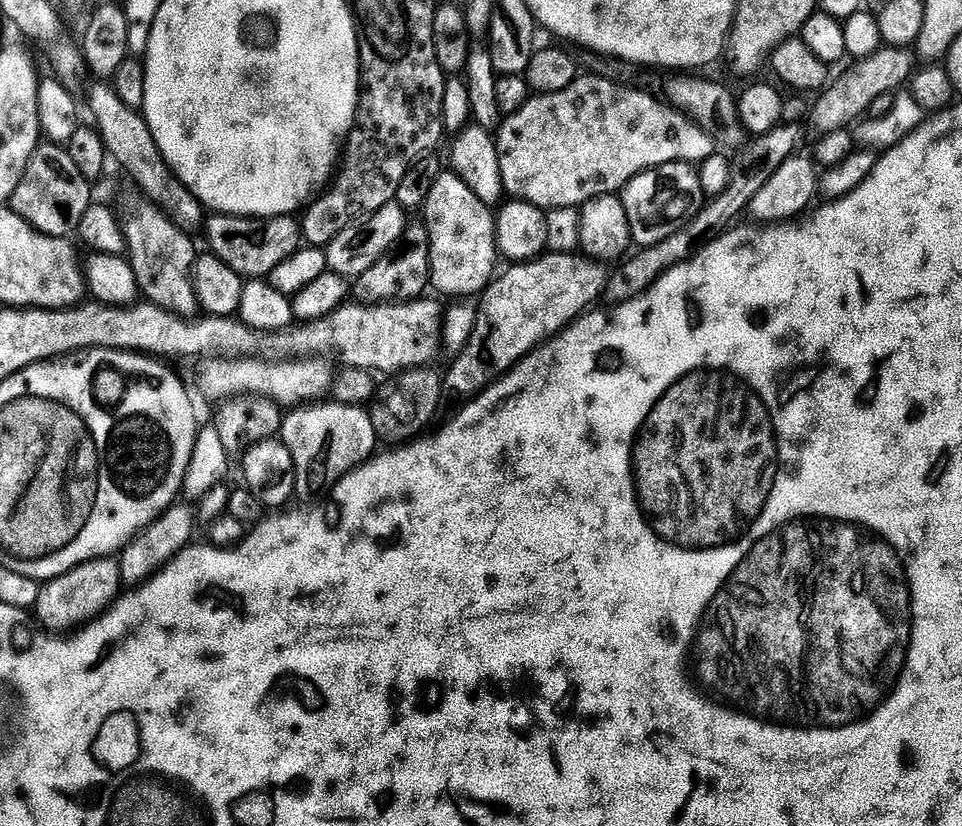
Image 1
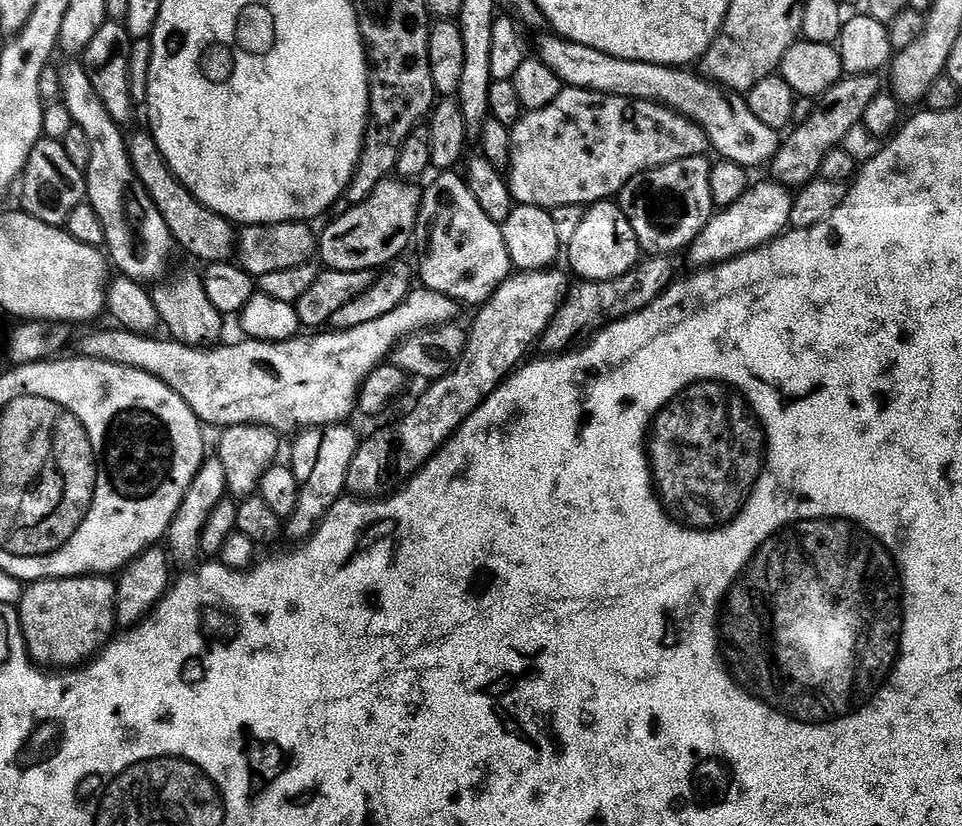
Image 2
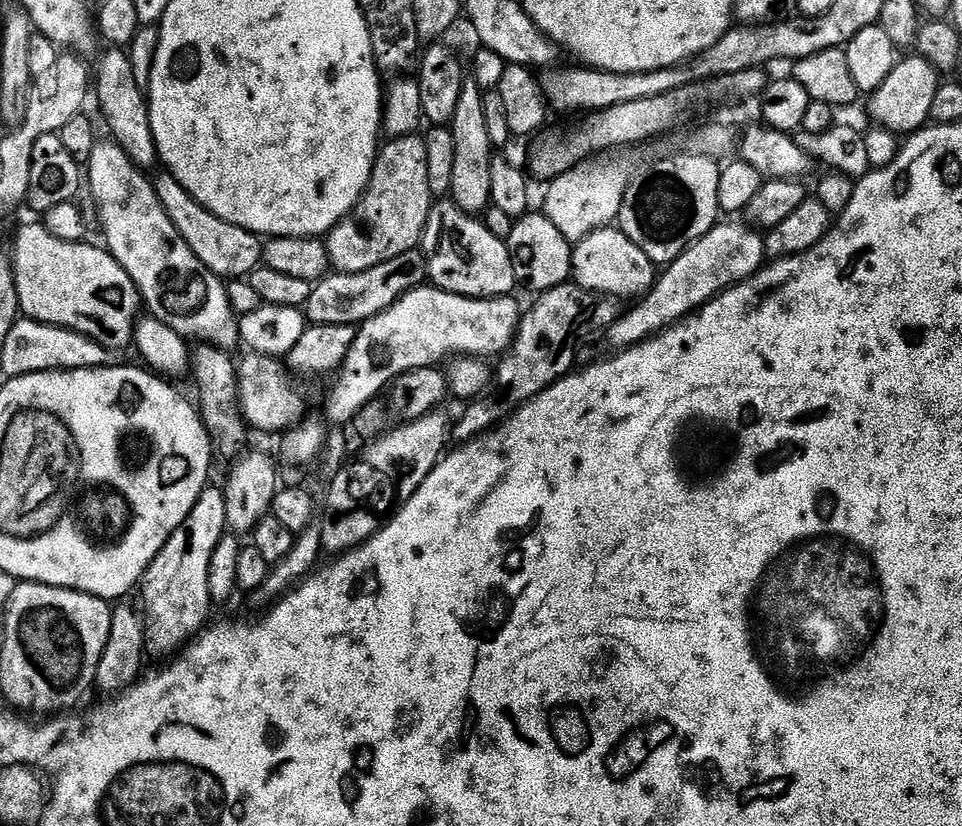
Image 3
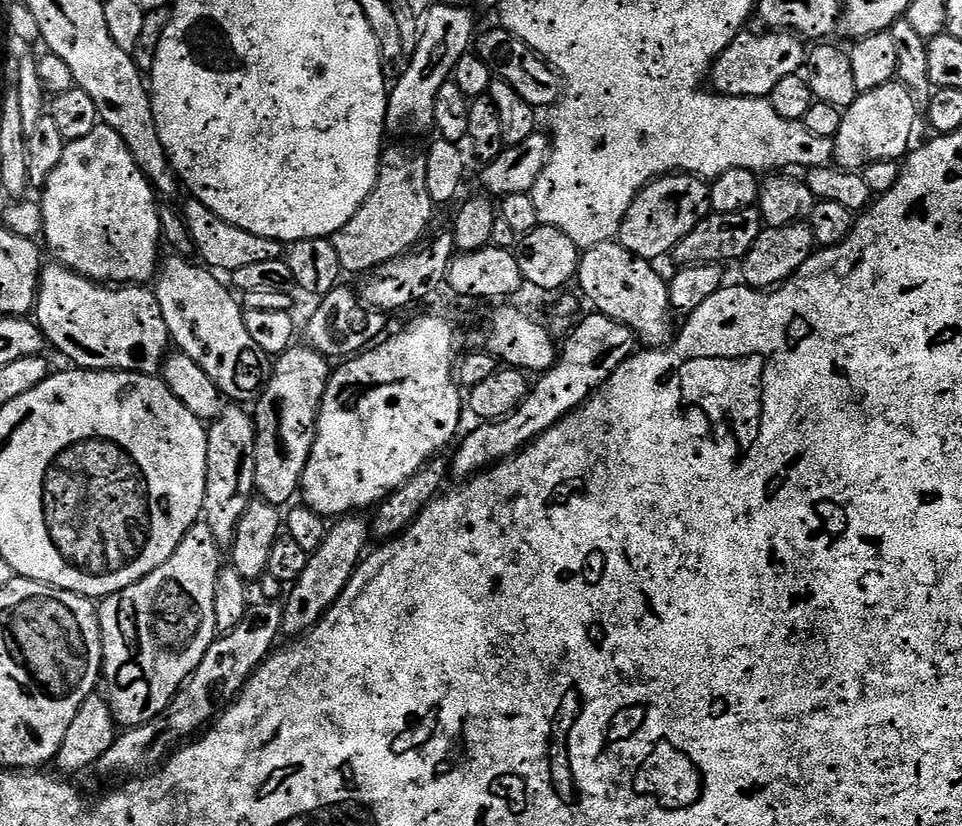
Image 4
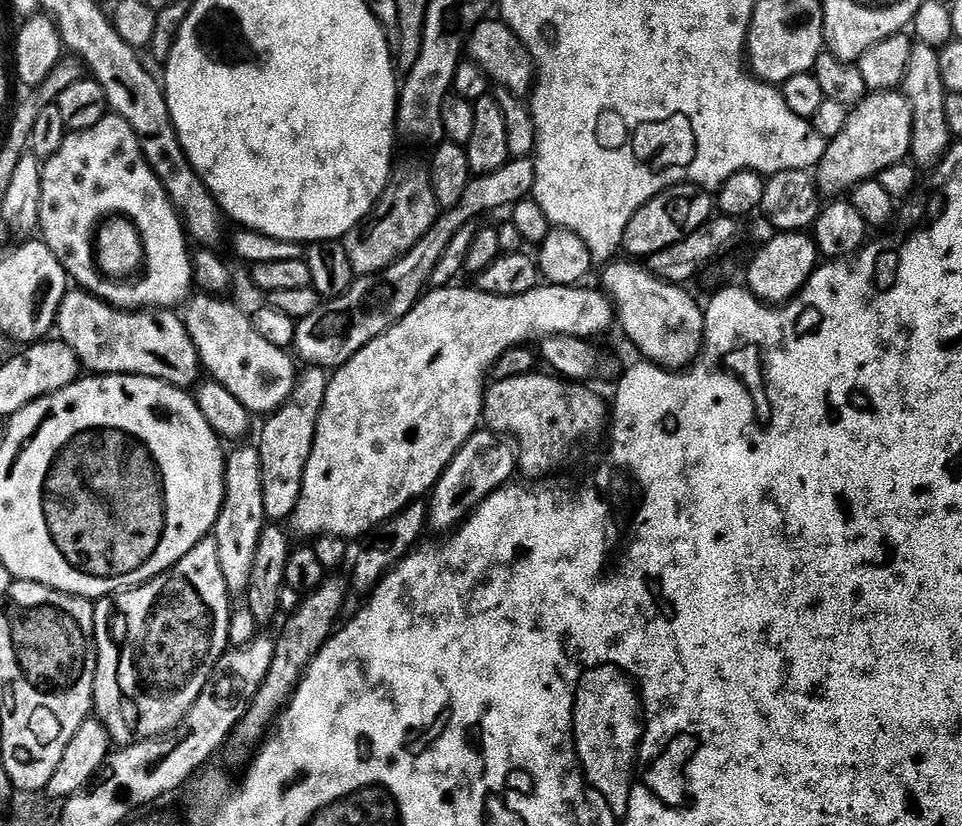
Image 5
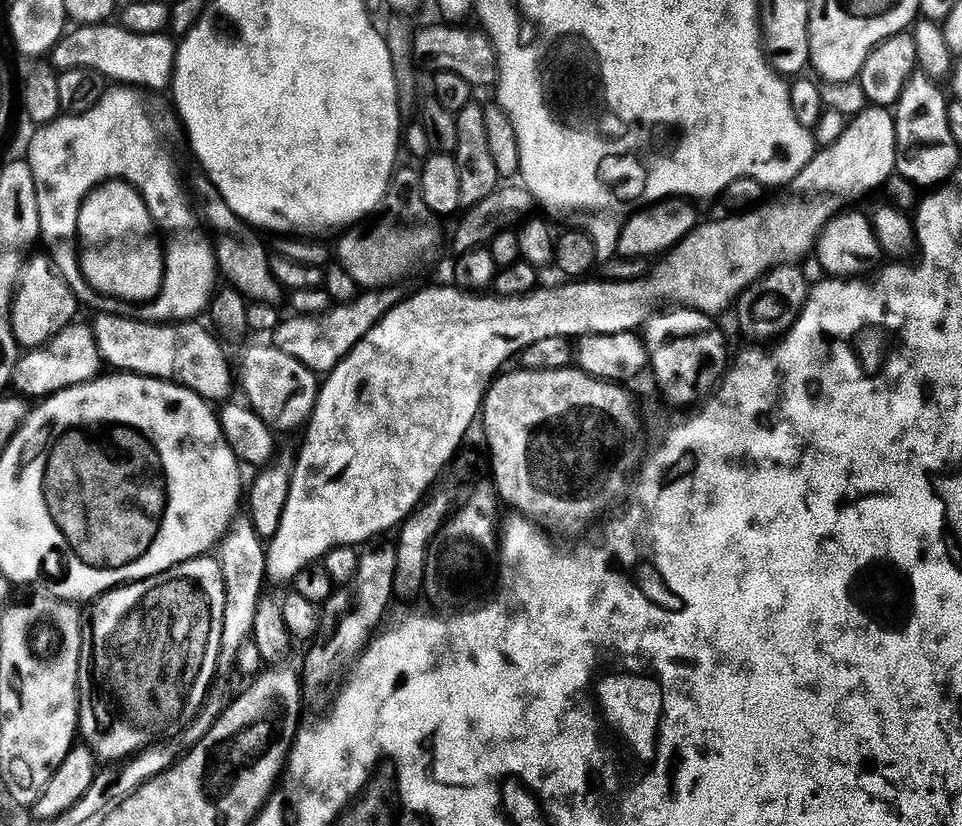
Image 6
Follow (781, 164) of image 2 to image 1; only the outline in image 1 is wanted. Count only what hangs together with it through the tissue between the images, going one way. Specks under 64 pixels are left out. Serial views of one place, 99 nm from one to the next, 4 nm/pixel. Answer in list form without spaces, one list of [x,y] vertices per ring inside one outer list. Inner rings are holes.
[[[881,46],[877,52],[870,54],[864,60],[857,60],[840,77],[833,79],[815,97],[810,108],[810,123],[812,128],[821,137],[831,132],[845,131],[855,125],[861,118],[868,116],[871,106],[882,94],[895,93],[903,89],[914,75],[912,68],[913,53],[906,48],[889,48]],[[836,80],[836,81],[835,81]],[[860,116],[860,117],[859,117]],[[849,124],[849,125],[848,125]]]

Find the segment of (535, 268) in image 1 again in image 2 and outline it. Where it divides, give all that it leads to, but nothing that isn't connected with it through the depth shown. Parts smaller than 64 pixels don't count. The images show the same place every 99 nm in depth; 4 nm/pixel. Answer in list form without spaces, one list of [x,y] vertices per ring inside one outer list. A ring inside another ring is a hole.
[[[556,271],[513,274],[502,281],[500,289],[487,302],[479,305],[480,313],[472,329],[466,332],[466,343],[452,371],[440,380],[431,381],[408,416],[402,417],[393,428],[384,428],[359,445],[349,466],[346,487],[349,493],[358,490],[358,498],[376,498],[383,493],[380,491],[384,484],[395,482],[399,472],[404,478],[415,476],[464,425],[466,418],[482,406],[484,399],[521,367],[523,356],[535,340],[537,343],[543,337],[570,291],[567,278]]]

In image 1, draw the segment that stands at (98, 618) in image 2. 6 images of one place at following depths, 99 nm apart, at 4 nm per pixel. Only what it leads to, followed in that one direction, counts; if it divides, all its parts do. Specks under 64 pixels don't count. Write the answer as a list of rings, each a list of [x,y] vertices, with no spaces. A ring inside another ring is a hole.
[[[97,558],[85,564],[79,564],[64,576],[55,576],[53,580],[47,581],[41,587],[34,615],[49,628],[47,629],[49,633],[68,634],[91,624],[97,617],[104,615],[121,592],[119,559]]]

